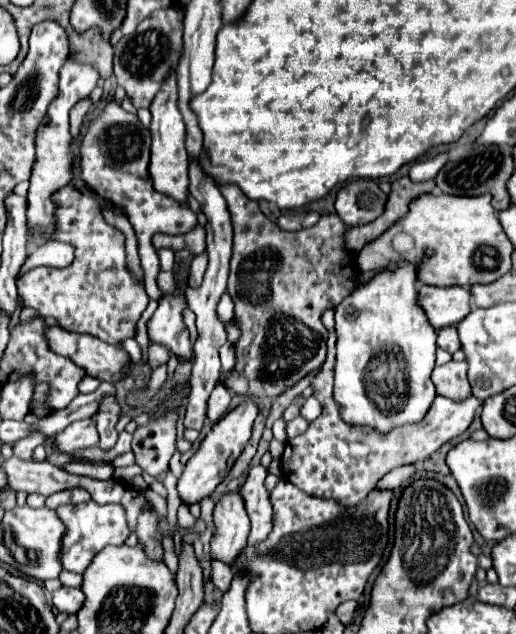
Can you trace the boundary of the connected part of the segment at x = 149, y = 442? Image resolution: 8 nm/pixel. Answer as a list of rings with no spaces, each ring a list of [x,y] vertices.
[[[179,404],[163,418],[147,424],[147,426],[137,426],[137,430],[133,432],[133,452],[135,452],[135,462],[143,468],[143,472],[153,474],[155,478],[159,478],[159,474],[163,474],[169,468],[169,460],[175,452],[175,424],[177,424],[177,408]]]

